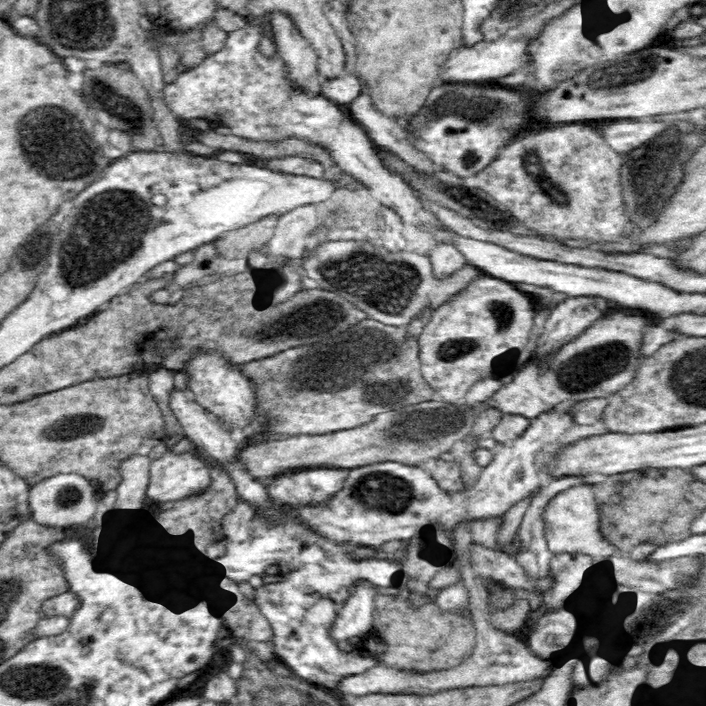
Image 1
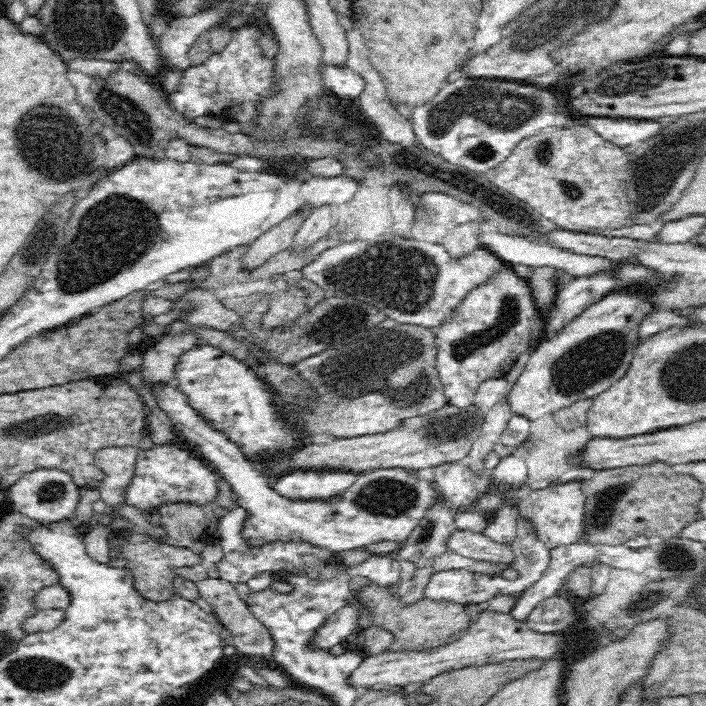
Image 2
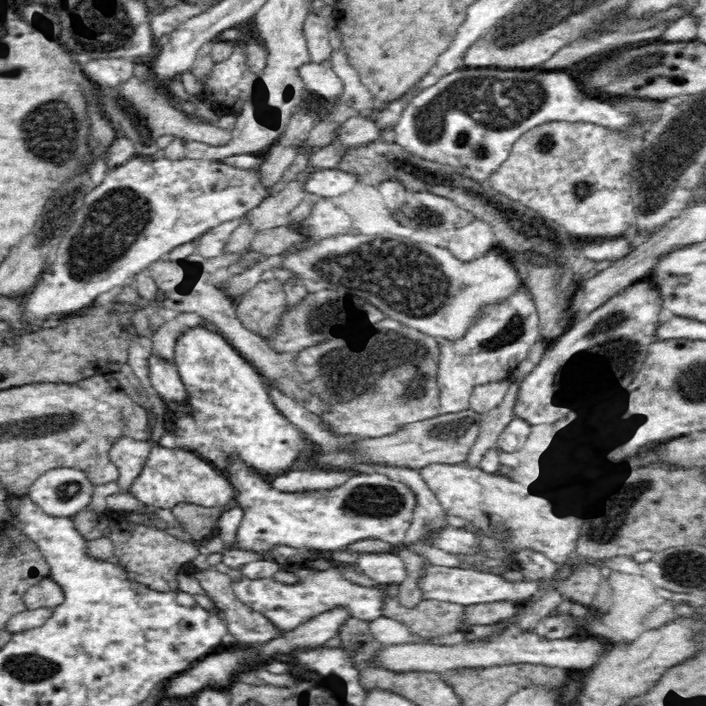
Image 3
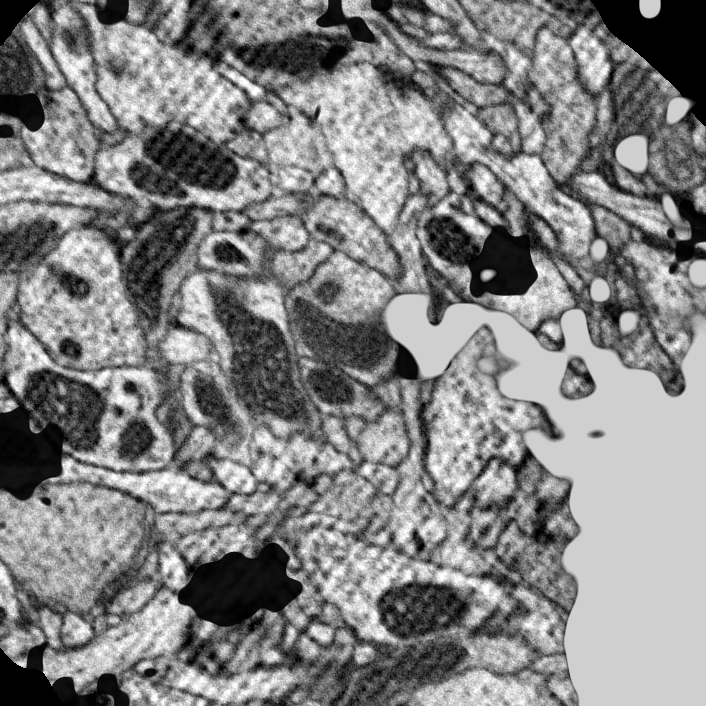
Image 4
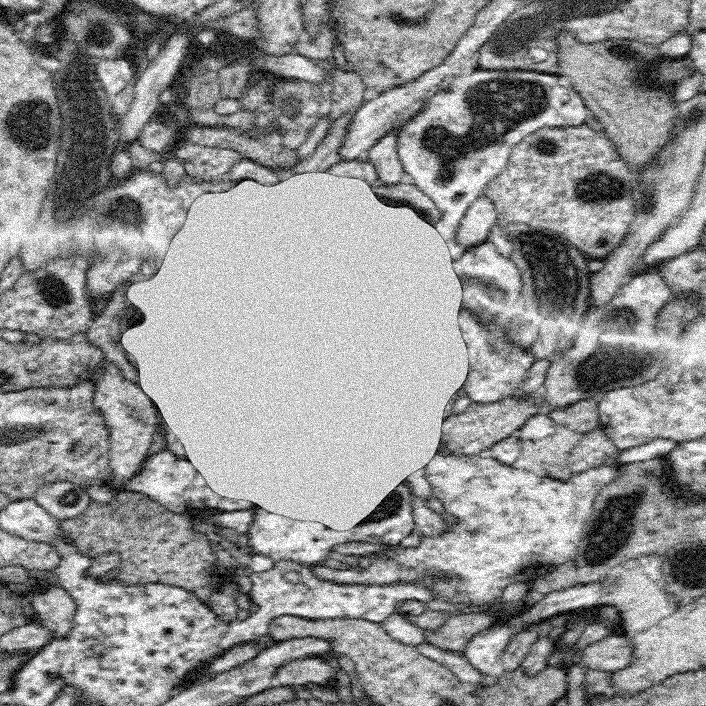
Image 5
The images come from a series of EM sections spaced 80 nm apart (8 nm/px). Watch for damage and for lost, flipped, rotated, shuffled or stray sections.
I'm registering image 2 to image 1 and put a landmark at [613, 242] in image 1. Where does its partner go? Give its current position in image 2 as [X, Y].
[615, 228]

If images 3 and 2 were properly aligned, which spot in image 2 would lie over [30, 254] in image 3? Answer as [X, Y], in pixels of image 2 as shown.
[27, 263]

